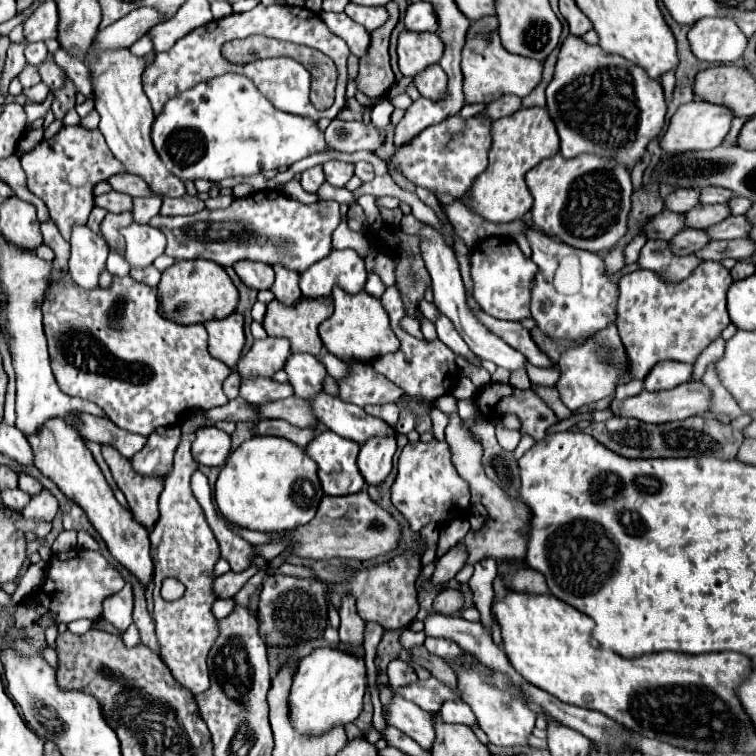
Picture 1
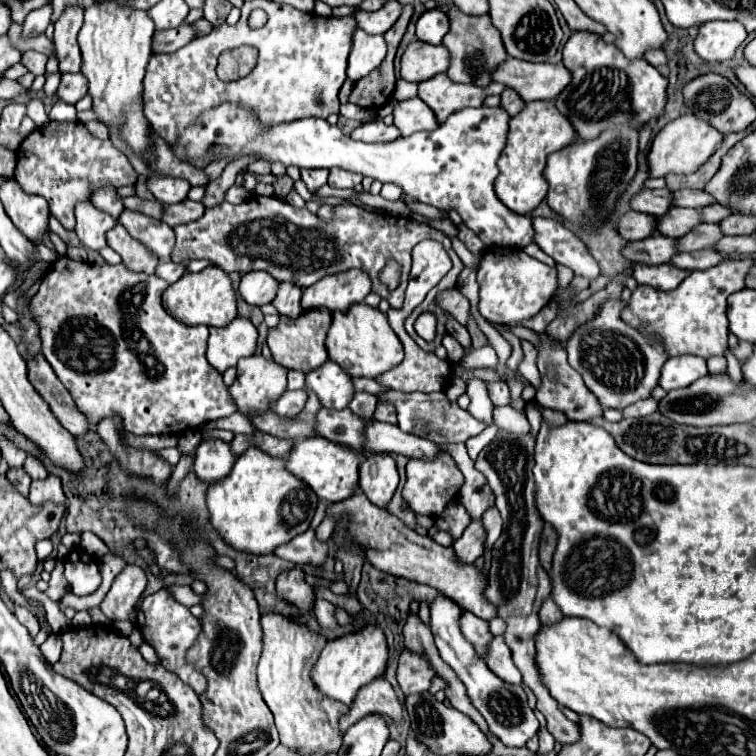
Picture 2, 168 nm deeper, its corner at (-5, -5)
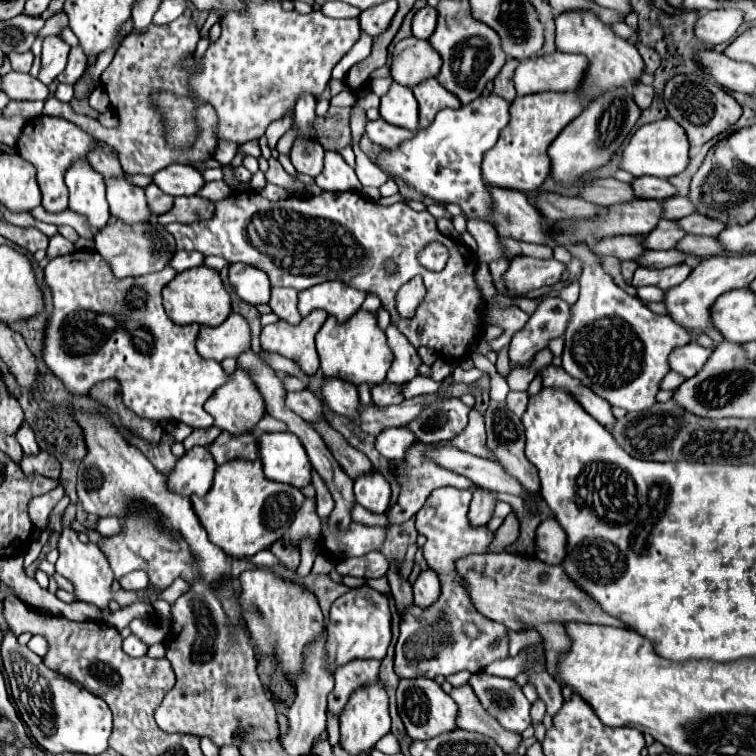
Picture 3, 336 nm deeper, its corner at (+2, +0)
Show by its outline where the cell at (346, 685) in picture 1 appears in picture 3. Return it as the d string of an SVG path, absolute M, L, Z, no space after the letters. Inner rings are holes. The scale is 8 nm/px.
M350 589L346 595L338 597L330 609L330 619L326 625L326 669L334 673L340 665L354 659L384 659L390 645L390 605L386 595L370 589Z

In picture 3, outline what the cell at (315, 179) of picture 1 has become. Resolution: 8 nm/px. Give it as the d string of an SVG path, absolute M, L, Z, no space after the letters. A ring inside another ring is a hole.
M294 141L290 151L290 161L298 173L318 177L318 173L322 171L322 159L324 159L322 145L316 145L314 141L308 141L308 143Z

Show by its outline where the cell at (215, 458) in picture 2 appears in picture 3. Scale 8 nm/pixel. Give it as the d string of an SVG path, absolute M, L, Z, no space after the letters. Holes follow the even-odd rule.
M194 447L186 451L174 471L168 475L168 487L182 495L206 495L214 481L216 463L212 461L212 455L208 455L208 449Z

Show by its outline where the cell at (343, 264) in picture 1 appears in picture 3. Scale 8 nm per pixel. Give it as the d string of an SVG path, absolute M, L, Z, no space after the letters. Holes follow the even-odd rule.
M326 281L314 285L312 289L298 293L298 309L302 315L308 315L314 309L324 309L328 315L334 315L340 323L354 315L366 299L366 293L344 285L342 281Z

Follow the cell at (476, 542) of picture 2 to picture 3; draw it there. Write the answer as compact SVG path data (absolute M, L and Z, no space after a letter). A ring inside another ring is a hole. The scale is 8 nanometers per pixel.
M488 489L474 491L470 511L468 511L468 519L470 519L472 527L486 525L490 521L490 517L492 517L492 507L494 505L496 505L496 499Z

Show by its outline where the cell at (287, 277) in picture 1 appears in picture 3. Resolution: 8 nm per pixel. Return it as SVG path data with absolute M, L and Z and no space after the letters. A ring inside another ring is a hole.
M274 287L272 299L268 301L268 305L280 319L284 319L292 325L296 325L302 319L300 311L298 311L298 291L292 287Z

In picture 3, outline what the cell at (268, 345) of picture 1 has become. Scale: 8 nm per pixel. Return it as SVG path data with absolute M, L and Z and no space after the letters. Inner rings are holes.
M236 367L236 371L230 375L230 381L224 383L220 389L216 389L216 393L206 401L204 409L214 417L214 425L216 427L220 427L222 431L230 431L234 435L252 431L252 427L266 413L266 405L264 405L262 393L256 389L256 385L254 385L252 377L248 375L248 371L244 371L242 367Z

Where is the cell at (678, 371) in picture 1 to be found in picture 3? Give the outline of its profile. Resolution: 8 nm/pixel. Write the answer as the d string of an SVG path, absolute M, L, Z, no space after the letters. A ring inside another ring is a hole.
M690 341L688 345L676 347L668 355L668 365L672 371L682 375L684 379L690 379L704 367L710 353L712 353L712 349L704 349L696 341Z

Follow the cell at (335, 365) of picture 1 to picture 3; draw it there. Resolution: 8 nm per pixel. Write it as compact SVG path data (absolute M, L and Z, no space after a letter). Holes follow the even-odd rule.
M416 377L414 381L410 383L404 383L400 387L404 399L408 397L416 397L416 395L426 395L426 393L436 393L440 387L440 383L436 383L434 379L428 379L428 377Z

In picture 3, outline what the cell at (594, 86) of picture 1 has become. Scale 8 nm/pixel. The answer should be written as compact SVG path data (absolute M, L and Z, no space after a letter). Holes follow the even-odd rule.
M568 11L556 17L556 49L562 53L582 53L588 57L588 69L580 87L576 89L584 107L590 105L592 99L604 95L604 91L620 87L632 91L634 83L638 83L644 73L644 59L638 53L636 45L616 37L612 29L608 25L602 25L590 11Z

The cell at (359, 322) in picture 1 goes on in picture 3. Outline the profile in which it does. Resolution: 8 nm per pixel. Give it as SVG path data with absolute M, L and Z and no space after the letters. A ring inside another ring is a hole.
M358 309L346 323L338 323L334 317L328 317L316 335L316 349L322 363L320 371L324 371L326 377L340 377L354 385L382 383L392 363L392 349L388 349L388 339L378 325L376 313L364 309Z

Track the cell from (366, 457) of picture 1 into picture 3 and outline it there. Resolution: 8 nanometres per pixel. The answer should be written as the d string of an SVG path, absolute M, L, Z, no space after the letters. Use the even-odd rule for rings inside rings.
M368 471L354 479L356 501L372 513L384 513L390 503L390 483L380 471Z

